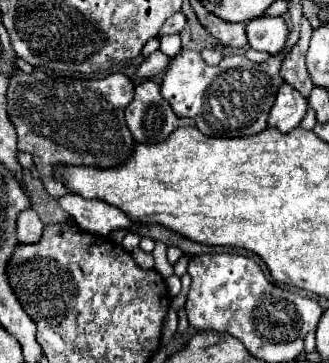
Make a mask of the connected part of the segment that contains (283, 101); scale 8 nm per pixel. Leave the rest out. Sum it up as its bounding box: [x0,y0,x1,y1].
[269,84,307,132]

